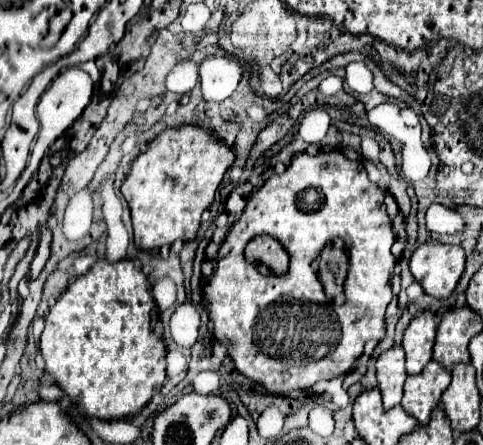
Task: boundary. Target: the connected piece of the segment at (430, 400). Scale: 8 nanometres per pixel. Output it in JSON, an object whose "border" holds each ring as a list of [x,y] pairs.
{"border":[[[431,360],[423,372],[417,376],[409,376],[405,382],[405,394],[401,400],[403,410],[417,418],[419,424],[427,424],[433,408],[439,406],[441,394],[447,390],[451,382],[451,372],[441,364]]]}

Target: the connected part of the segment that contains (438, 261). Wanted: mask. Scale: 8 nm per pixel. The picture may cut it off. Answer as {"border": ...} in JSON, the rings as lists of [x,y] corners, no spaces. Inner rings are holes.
{"border":[[[425,242],[413,252],[409,268],[425,294],[443,300],[451,296],[465,270],[465,252],[461,246]]]}

